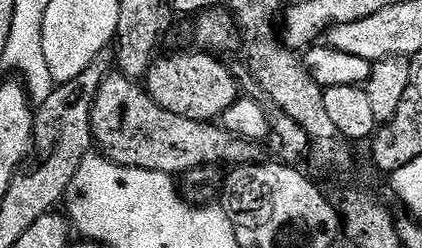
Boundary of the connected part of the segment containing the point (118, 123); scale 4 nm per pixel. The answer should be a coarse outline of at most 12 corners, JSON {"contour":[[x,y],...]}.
{"contour":[[110,73],[91,109],[96,150],[181,177],[252,165],[256,142],[167,113]]}

